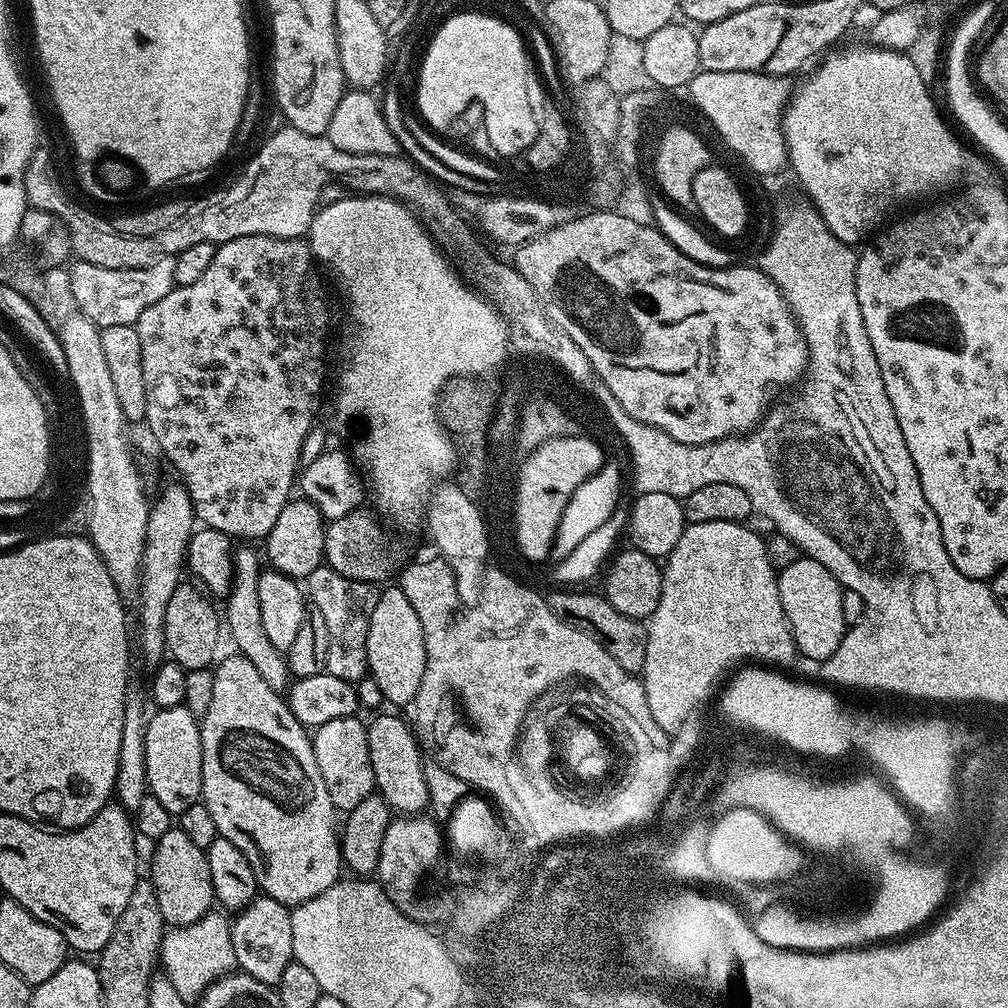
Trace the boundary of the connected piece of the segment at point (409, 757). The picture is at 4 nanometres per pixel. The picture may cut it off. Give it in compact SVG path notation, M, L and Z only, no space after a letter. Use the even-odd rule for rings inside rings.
M376 716L368 724L370 766L374 766L375 791L386 801L396 814L420 814L429 807L424 773L425 761L420 760L422 744L400 716ZM409 728L409 729L408 729Z

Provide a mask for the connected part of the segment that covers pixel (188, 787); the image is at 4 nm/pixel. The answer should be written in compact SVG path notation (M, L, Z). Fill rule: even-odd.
M183 706L162 708L148 717L146 730L146 778L151 796L178 818L202 796L202 742L200 720Z

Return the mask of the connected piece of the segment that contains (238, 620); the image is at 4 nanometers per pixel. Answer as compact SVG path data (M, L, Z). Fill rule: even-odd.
M237 547L232 558L232 589L228 592L226 603L222 608L222 620L226 625L226 636L236 643L235 651L250 658L250 663L262 674L262 679L270 682L277 692L287 693L290 673L285 653L278 651L266 638L266 629L262 627L262 609L258 606L258 578L262 571L262 556L255 552L255 547Z

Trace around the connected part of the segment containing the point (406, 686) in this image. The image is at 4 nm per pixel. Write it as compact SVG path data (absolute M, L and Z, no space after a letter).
M392 586L385 592L383 589L377 595L374 614L370 614L370 626L366 634L366 658L368 671L374 682L378 682L378 690L382 690L389 705L411 705L415 701L418 686L422 686L422 674L426 670L426 642L418 614L414 614L410 598L406 598L398 586Z

